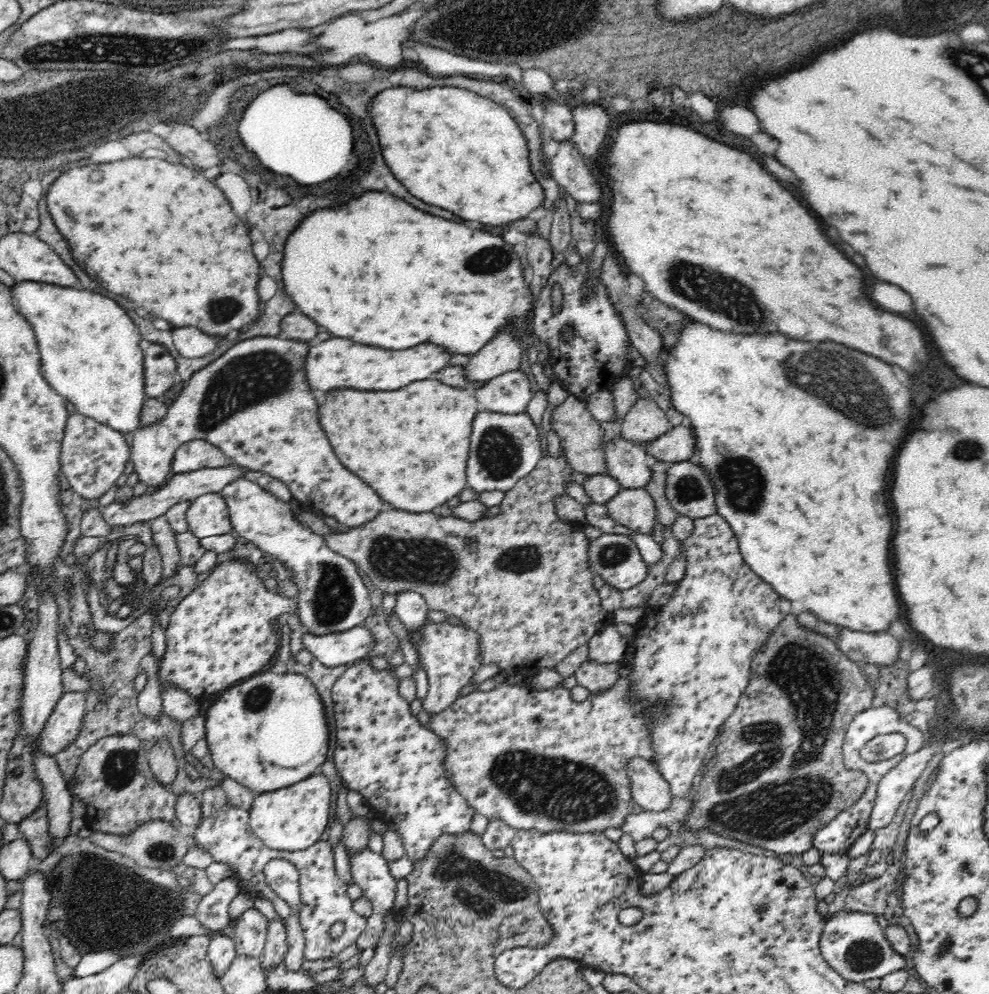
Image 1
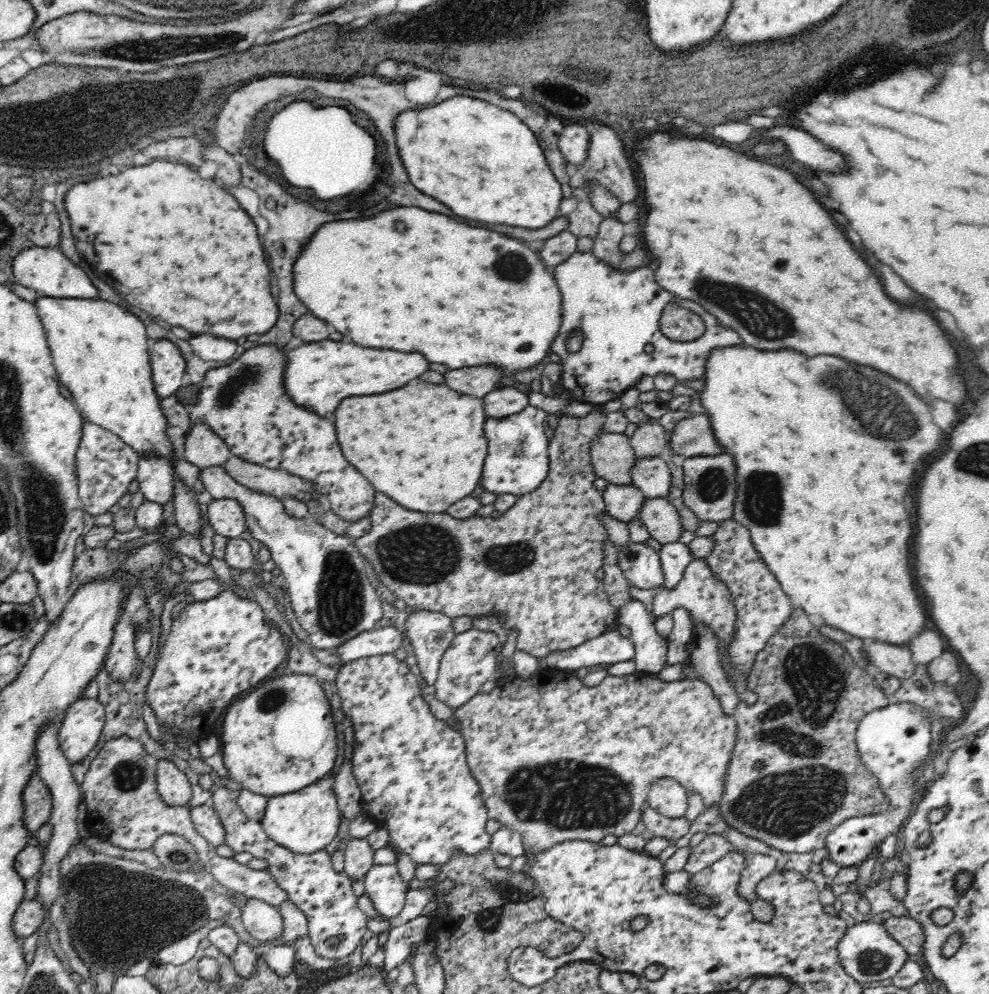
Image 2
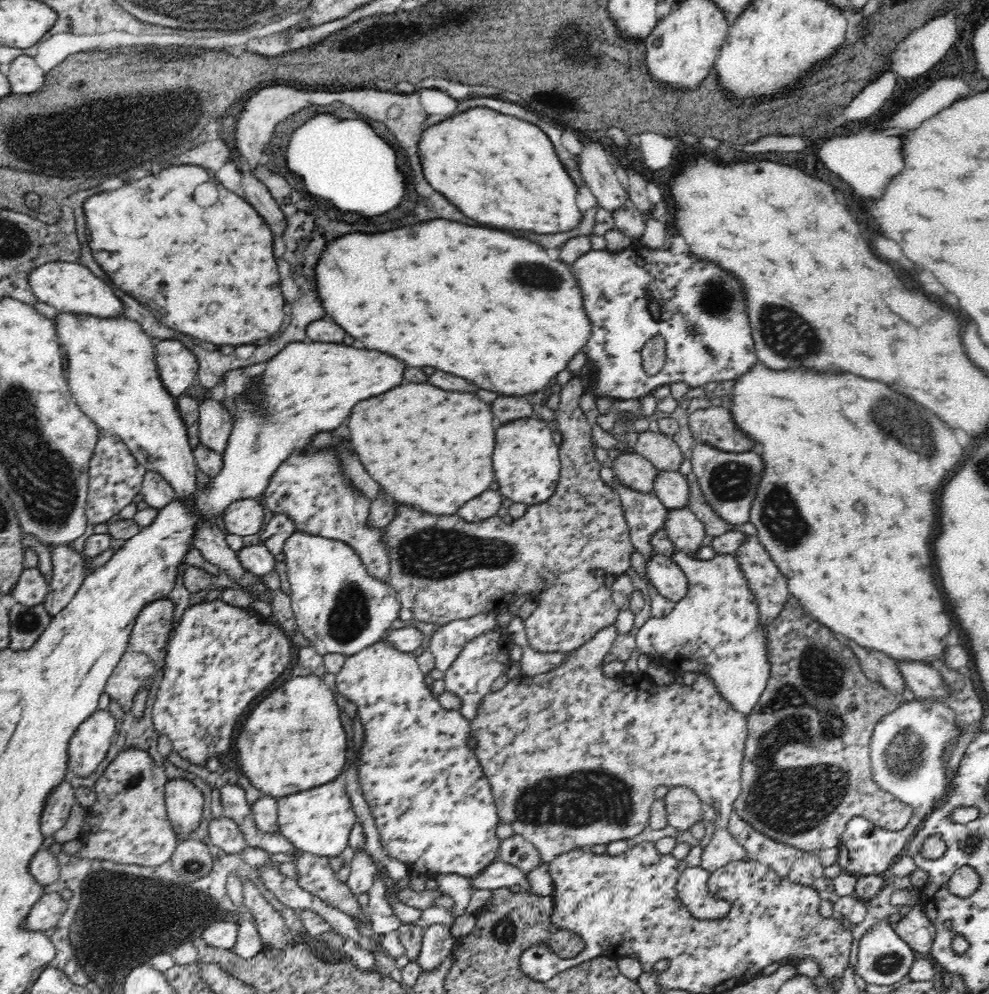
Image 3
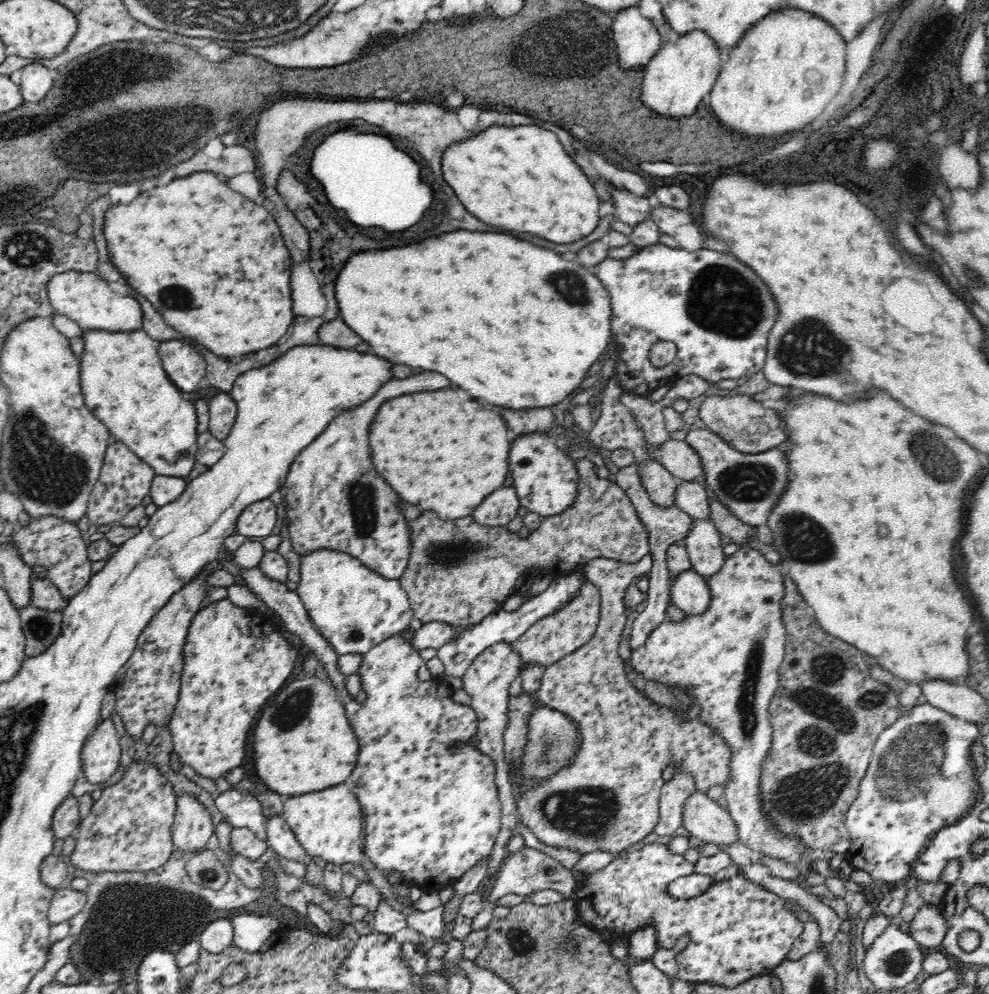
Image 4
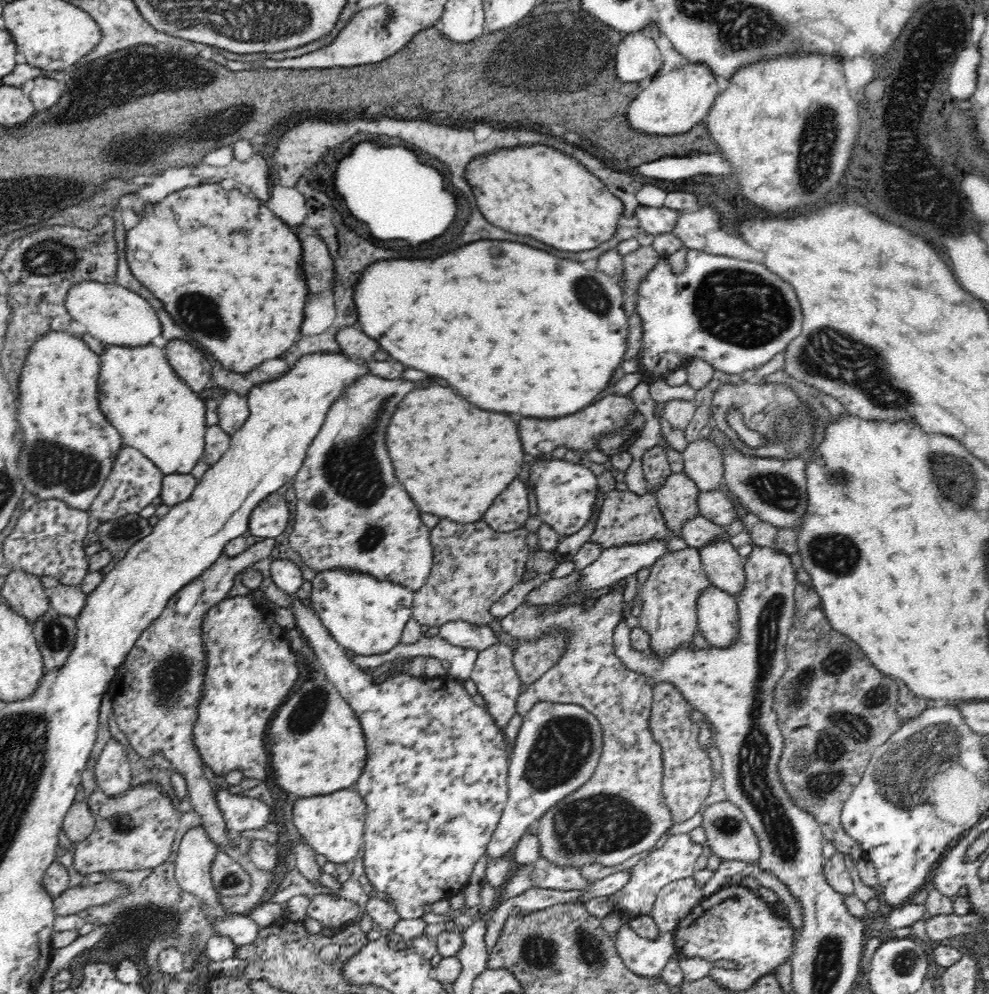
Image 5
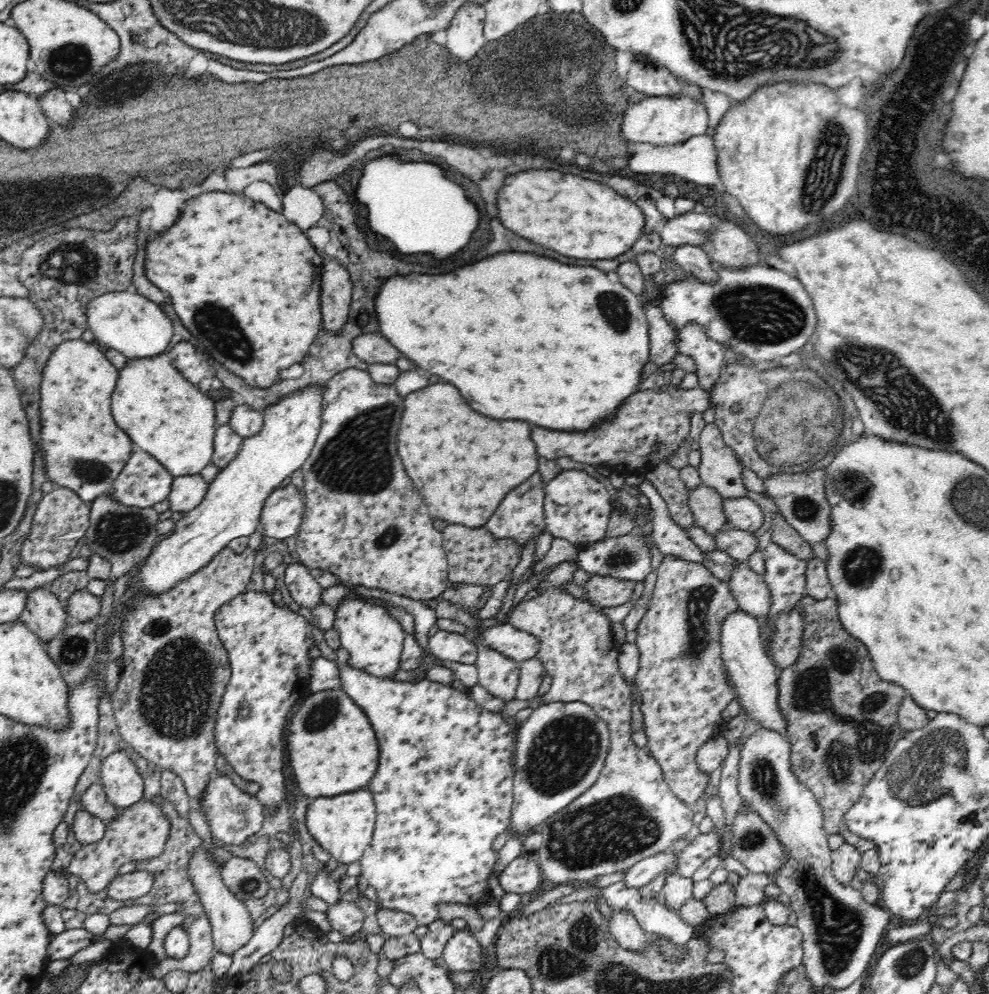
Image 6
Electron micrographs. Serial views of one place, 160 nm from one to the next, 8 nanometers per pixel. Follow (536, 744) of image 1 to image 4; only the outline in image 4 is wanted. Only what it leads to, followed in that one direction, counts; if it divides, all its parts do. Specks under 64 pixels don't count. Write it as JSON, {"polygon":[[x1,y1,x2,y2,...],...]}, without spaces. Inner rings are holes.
{"polygon":[[649,554,643,556,634,564,628,564,608,558,595,558,589,560,583,565,581,568,586,576,586,580,595,582,597,588,600,589,601,594,600,602,602,608,596,632,593,634,590,642,587,642,584,646,581,646,574,652,563,656,558,662,554,662,554,664,547,666,539,680,539,686,536,692,530,692,530,694,528,694,525,690,521,690,517,695,508,694,508,712,506,712,508,713,508,722,506,722,506,728,504,728,504,734,502,734,504,742,504,763,506,763,508,767,508,776,513,775,513,778,509,778,510,785,512,786,516,783,519,788,518,794,514,795,518,822,521,822,521,824,524,824,524,826,529,828,532,834,534,834,542,844,556,846,556,848,570,848,570,850,576,849,578,852,583,852,584,855,588,854,588,852,594,852,594,850,606,850,606,852,618,852,621,854,624,848,628,848,628,846,632,846,632,844,636,844,645,836,648,836,648,834,654,830,656,824,658,824,659,796,663,785,662,774,664,774,664,770,666,770,669,765,673,767,674,773,688,773,688,775,694,779,696,790,704,794,706,794,710,788,717,785,721,787,724,785,722,788,725,788,727,782,731,779,733,749,728,743,726,743,726,741,724,741,724,739,722,739,721,734,717,732,715,728,712,728,707,724,707,722,701,720,699,714,688,719,689,705,687,702,677,701,676,704,672,706,665,706,652,701,650,697,647,697,644,694,644,692,641,692,630,683,630,680,628,680,628,676,626,675,626,670,624,670,624,664,618,657,618,646,620,646,620,641,622,640,622,632,627,617,624,615,626,609,623,604,624,590,630,586,630,582,632,582,636,576,640,576,640,574,644,574,644,572,648,573,651,566,652,559,650,559],[540,707,548,707,552,710,564,713,564,715,568,717,568,720,576,725,579,744,577,745,576,750,574,750,572,758,570,758,562,768,558,768,558,770,552,772,550,776,544,776,544,778,533,778,533,776,525,776,525,774,523,774,523,756,525,755,526,746,528,746,528,742,530,742,528,726,530,717,532,716,532,713]]}

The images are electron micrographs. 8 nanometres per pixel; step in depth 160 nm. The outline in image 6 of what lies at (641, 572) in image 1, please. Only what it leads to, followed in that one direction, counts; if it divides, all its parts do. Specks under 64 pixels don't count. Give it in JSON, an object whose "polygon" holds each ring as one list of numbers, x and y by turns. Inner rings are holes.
{"polygon":[[739,608,724,616,718,633,720,633,720,658,734,681,739,701,746,710,749,725,764,726,784,735,786,723,778,711,778,699,776,699,778,668,766,657,762,649,756,617]]}

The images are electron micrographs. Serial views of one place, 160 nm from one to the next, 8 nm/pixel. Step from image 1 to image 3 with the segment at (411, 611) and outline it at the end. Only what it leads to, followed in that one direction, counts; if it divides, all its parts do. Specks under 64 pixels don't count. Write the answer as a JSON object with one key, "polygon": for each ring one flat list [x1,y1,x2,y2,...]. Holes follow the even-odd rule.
{"polygon":[[484,613,472,618,450,620,446,624,438,624,428,638,428,650,434,657,434,669,445,671,458,656,460,650,468,640,494,630,496,624,495,614]]}

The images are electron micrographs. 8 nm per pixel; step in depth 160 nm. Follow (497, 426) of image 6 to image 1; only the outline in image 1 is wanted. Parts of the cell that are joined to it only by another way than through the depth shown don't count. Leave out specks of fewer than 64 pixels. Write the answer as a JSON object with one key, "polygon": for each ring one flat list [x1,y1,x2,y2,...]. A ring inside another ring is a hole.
{"polygon":[[422,380,392,392,334,390,326,394,326,402,320,406,318,414,320,426,324,426,324,432,342,466,364,478,364,482,380,492,378,496,392,504,392,508,414,514,430,514,438,509,436,506,466,488,470,432,478,410,473,390,446,386,439,380]]}

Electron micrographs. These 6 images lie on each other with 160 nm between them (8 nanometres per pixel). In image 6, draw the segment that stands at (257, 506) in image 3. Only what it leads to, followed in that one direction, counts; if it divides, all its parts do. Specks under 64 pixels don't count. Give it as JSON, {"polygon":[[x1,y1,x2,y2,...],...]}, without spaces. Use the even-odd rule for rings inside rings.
{"polygon":[[294,486,278,488,270,494,259,515,263,535,284,540,298,533,302,516,305,514,303,494]]}

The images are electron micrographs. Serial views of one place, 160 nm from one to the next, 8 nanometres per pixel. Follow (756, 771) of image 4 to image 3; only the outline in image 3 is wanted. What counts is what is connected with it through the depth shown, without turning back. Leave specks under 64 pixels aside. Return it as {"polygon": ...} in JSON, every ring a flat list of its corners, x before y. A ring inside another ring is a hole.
{"polygon":[[674,548,674,552,670,554,670,559,682,569,686,579,688,579,688,590,686,590,686,597,682,598,678,603,676,603,674,610,663,617,650,617,645,624,638,630,636,635,636,648,642,654,651,657,656,662,662,662,662,664,671,667,671,669,676,670,691,670,692,672,698,672,698,674,708,675,716,685,718,692,736,709,738,712,748,713,758,702,760,694,764,692,766,688,766,682,768,682,768,676,770,676,770,663,768,663,768,657,766,657,766,632,767,629,762,629,760,621,758,621,758,606,755,602,755,596,752,595,752,591,748,589,746,585,746,577,740,573,740,567,736,563,736,557,730,554,715,555,714,557,706,560,694,559,687,555,682,550,677,550]]}

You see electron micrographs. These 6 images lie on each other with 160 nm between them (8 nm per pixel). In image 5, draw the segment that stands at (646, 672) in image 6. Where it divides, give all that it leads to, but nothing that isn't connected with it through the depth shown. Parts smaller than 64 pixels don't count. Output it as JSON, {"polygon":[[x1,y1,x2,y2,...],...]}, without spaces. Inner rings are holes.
{"polygon":[[696,547,668,552,660,556,652,567,646,582,639,584,636,597,640,600,642,613,639,615,640,625,651,638,650,646,657,654,668,654,682,642,692,644,694,632,698,632,697,597,700,590,710,586,711,582,702,569,699,552],[660,683,653,688,653,701,649,727,662,747,663,786,662,803,672,815,672,826,692,818,702,808,712,786,712,762,699,744,699,724,692,723,688,714,692,705,670,683]]}

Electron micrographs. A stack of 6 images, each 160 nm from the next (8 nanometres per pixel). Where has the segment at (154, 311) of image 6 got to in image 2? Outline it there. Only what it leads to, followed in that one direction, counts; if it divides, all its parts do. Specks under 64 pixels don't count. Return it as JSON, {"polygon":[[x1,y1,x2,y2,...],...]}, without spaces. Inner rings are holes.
{"polygon":[[28,246,12,258,10,264,15,280,32,288,38,295,54,298,98,298,98,289,79,266,76,266,59,248,54,246]]}

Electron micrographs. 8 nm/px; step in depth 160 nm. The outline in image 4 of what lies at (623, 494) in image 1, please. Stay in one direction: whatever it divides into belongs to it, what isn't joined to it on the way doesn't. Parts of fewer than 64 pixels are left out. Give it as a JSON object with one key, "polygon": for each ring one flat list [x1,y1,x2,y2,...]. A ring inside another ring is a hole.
{"polygon":[[692,518,688,535,683,539,692,568,703,577,716,574,724,564,719,531,709,520]]}

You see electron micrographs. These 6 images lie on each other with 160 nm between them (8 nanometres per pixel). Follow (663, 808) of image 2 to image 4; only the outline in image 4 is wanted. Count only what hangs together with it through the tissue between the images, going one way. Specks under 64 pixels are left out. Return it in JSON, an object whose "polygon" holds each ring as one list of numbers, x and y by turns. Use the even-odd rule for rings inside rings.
{"polygon":[[702,792,690,794,682,804,682,828,701,844,732,844,738,840,729,811]]}

